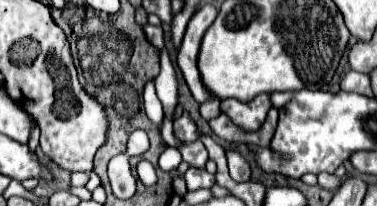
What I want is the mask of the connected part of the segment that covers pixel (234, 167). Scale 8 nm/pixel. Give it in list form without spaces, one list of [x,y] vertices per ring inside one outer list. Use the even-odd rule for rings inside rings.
[[[227,151],[227,163],[229,163],[229,173],[235,181],[249,181],[251,175],[249,163],[237,151]]]

